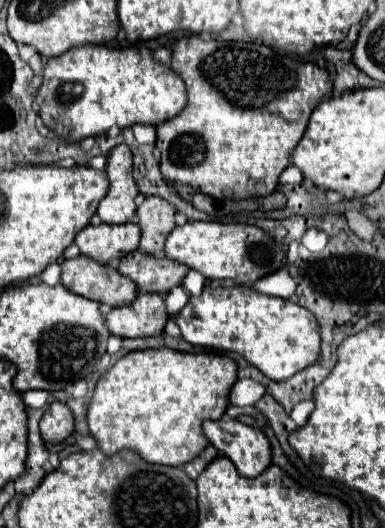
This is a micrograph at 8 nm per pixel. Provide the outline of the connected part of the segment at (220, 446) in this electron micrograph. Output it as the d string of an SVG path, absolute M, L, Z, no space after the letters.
M232 418L206 420L202 430L218 454L232 460L240 476L254 478L270 464L270 442L260 430Z

